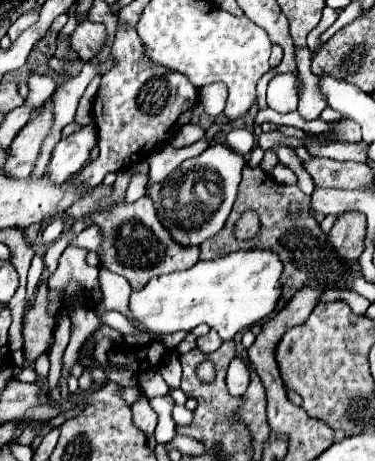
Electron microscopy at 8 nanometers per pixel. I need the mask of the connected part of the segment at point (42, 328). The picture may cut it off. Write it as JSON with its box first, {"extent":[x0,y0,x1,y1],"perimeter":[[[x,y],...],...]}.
{"extent":[22,284,56,362],"perimeter":[[[40,284],[36,292],[36,300],[32,302],[30,310],[24,316],[22,352],[28,362],[36,362],[36,358],[48,350],[54,324],[56,318],[48,314],[48,286]]]}

